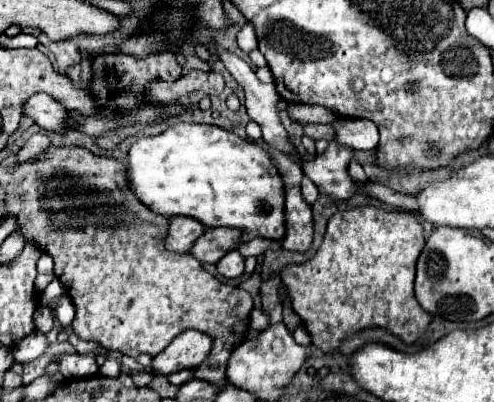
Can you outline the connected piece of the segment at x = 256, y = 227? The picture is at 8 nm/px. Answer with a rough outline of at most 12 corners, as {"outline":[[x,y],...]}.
{"outline":[[175,123],[127,151],[155,213],[283,239],[271,157]]}

